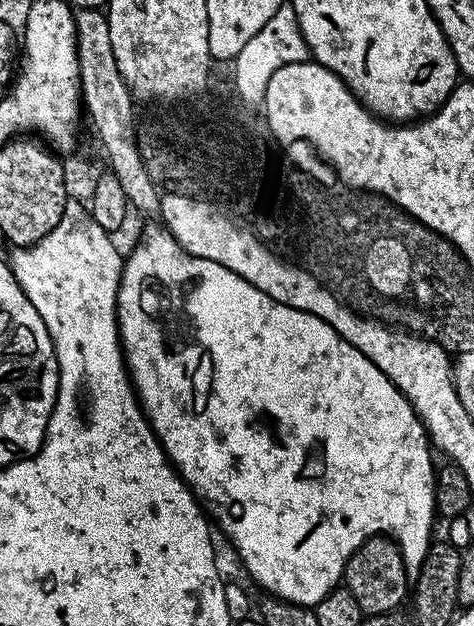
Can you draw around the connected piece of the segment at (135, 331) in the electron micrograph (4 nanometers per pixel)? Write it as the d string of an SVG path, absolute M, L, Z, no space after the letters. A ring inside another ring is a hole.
M161 223L150 224L142 232L138 245L125 257L122 277L118 287L118 339L122 341L122 354L126 358L126 370L138 397L146 420L155 438L162 443L166 457L174 465L175 472L185 480L190 491L203 505L210 504L213 519L226 531L234 543L246 572L271 597L287 600L290 604L313 606L326 597L333 588L339 587L346 571L348 558L369 536L389 536L400 542L402 557L413 564L425 565L430 552L428 541L434 532L436 509L434 506L434 478L436 463L430 457L432 445L422 420L404 398L400 389L356 346L352 346L328 322L296 310L287 304L276 302L256 290L252 282L244 282L240 274L232 274L228 266L212 262L208 258L196 258L188 254L172 238Z

